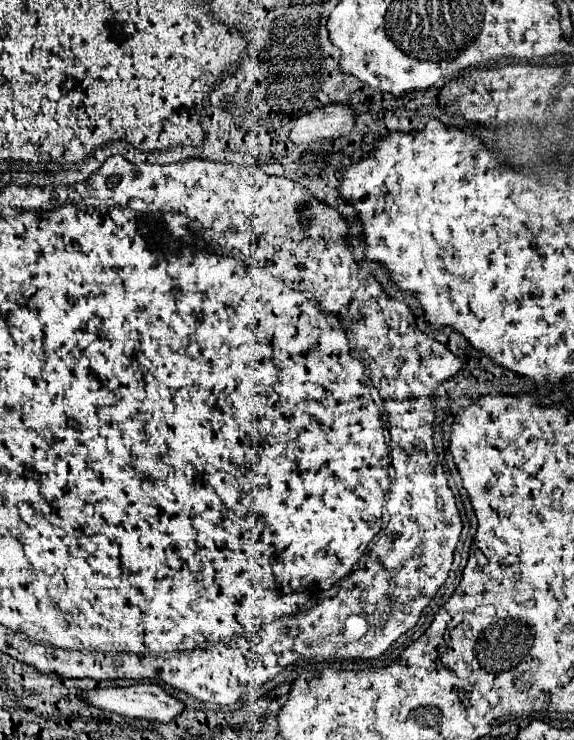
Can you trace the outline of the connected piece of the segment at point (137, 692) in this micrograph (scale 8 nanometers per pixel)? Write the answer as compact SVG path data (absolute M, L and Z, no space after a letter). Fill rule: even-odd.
M134 684L128 688L104 688L92 690L82 696L88 704L118 712L122 716L148 718L156 722L170 722L182 714L184 702L170 696L160 684Z

